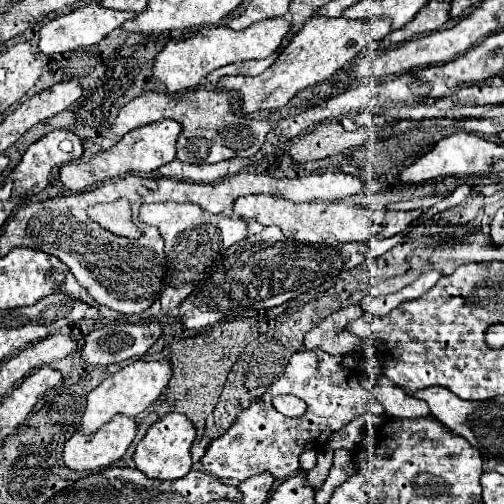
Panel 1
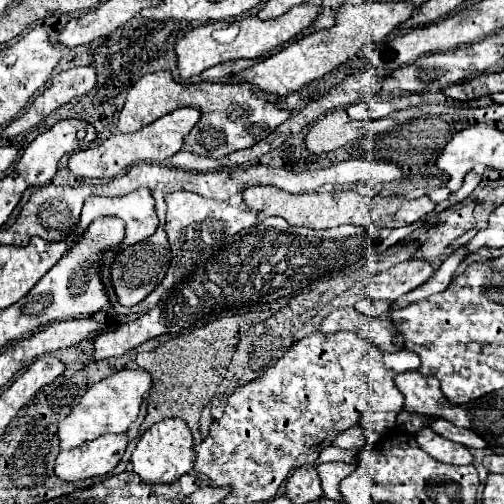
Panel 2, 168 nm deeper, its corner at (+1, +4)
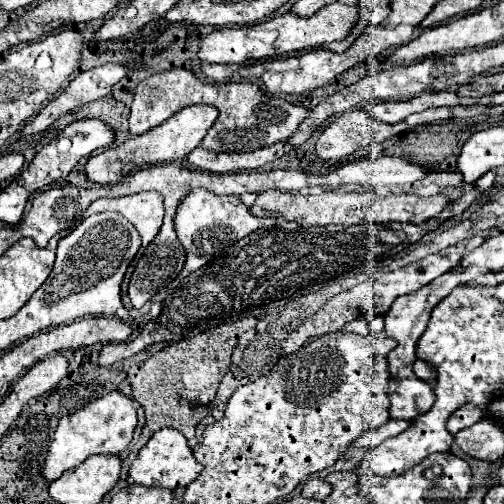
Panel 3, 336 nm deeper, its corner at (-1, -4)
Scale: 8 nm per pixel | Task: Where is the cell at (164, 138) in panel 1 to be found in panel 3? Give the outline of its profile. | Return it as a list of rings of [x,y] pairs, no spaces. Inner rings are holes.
[[[188,106],[182,108],[182,112],[174,114],[172,118],[168,118],[166,122],[162,122],[160,126],[148,130],[146,134],[140,136],[132,136],[128,138],[124,144],[120,146],[112,146],[104,152],[98,152],[94,156],[88,158],[84,170],[88,180],[100,184],[100,186],[114,186],[118,182],[122,182],[126,176],[130,176],[132,172],[144,168],[144,166],[154,166],[154,164],[172,164],[172,162],[180,162],[188,156],[190,150],[194,150],[202,138],[206,136],[208,128],[214,124],[218,112],[212,106]]]

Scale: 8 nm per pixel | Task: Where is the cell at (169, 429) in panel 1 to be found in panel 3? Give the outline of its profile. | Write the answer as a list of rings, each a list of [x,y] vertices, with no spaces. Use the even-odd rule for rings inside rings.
[[[164,428],[156,432],[146,442],[146,446],[140,448],[136,460],[130,466],[130,476],[136,484],[152,486],[152,488],[168,488],[168,490],[174,490],[178,486],[188,486],[200,472],[202,472],[202,464],[194,460],[188,440],[182,436],[182,432],[176,432],[172,428]]]

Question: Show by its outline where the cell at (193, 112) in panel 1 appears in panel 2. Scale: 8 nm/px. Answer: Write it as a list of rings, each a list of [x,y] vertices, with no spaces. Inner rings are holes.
[[[158,70],[144,74],[128,92],[126,104],[120,112],[118,130],[120,132],[136,132],[142,126],[162,118],[166,112],[172,112],[180,106],[198,106],[202,110],[202,120],[192,128],[186,136],[186,150],[198,156],[222,158],[230,152],[244,150],[264,140],[270,132],[274,132],[286,118],[290,118],[288,110],[278,108],[264,96],[252,90],[248,82],[242,84],[220,84],[220,82],[178,82],[172,78],[170,70]]]

